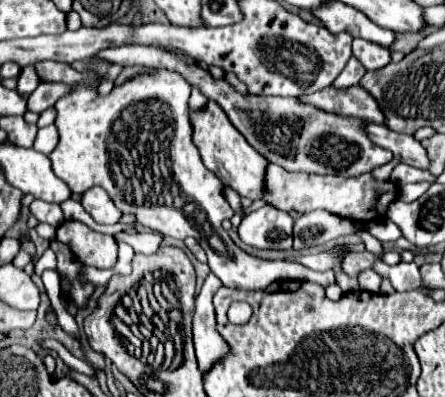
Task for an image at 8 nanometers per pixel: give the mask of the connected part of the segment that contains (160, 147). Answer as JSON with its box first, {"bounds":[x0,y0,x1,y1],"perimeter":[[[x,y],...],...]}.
{"bounds":[37,61,313,291],"perimeter":[[[39,61],[37,73],[41,81],[79,83],[79,87],[73,93],[69,93],[67,97],[55,103],[55,109],[57,109],[55,127],[59,131],[59,143],[49,153],[55,175],[61,177],[73,193],[85,193],[85,189],[99,185],[111,195],[111,199],[123,213],[135,213],[139,225],[155,233],[175,237],[175,239],[181,239],[181,235],[195,237],[207,253],[207,263],[211,271],[221,279],[225,287],[261,291],[261,289],[267,289],[271,283],[285,281],[285,279],[313,281],[313,269],[301,263],[265,261],[265,259],[247,255],[231,241],[227,231],[221,227],[223,219],[233,217],[233,209],[223,197],[221,181],[215,177],[215,173],[209,173],[209,169],[205,169],[201,155],[197,153],[197,147],[193,143],[193,125],[189,117],[191,85],[179,73],[155,69],[149,75],[141,75],[141,77],[127,81],[123,87],[115,87],[107,97],[97,95],[97,89],[87,85],[87,81],[95,77],[95,73],[91,71],[79,73],[71,65],[65,65],[65,63]]]}

